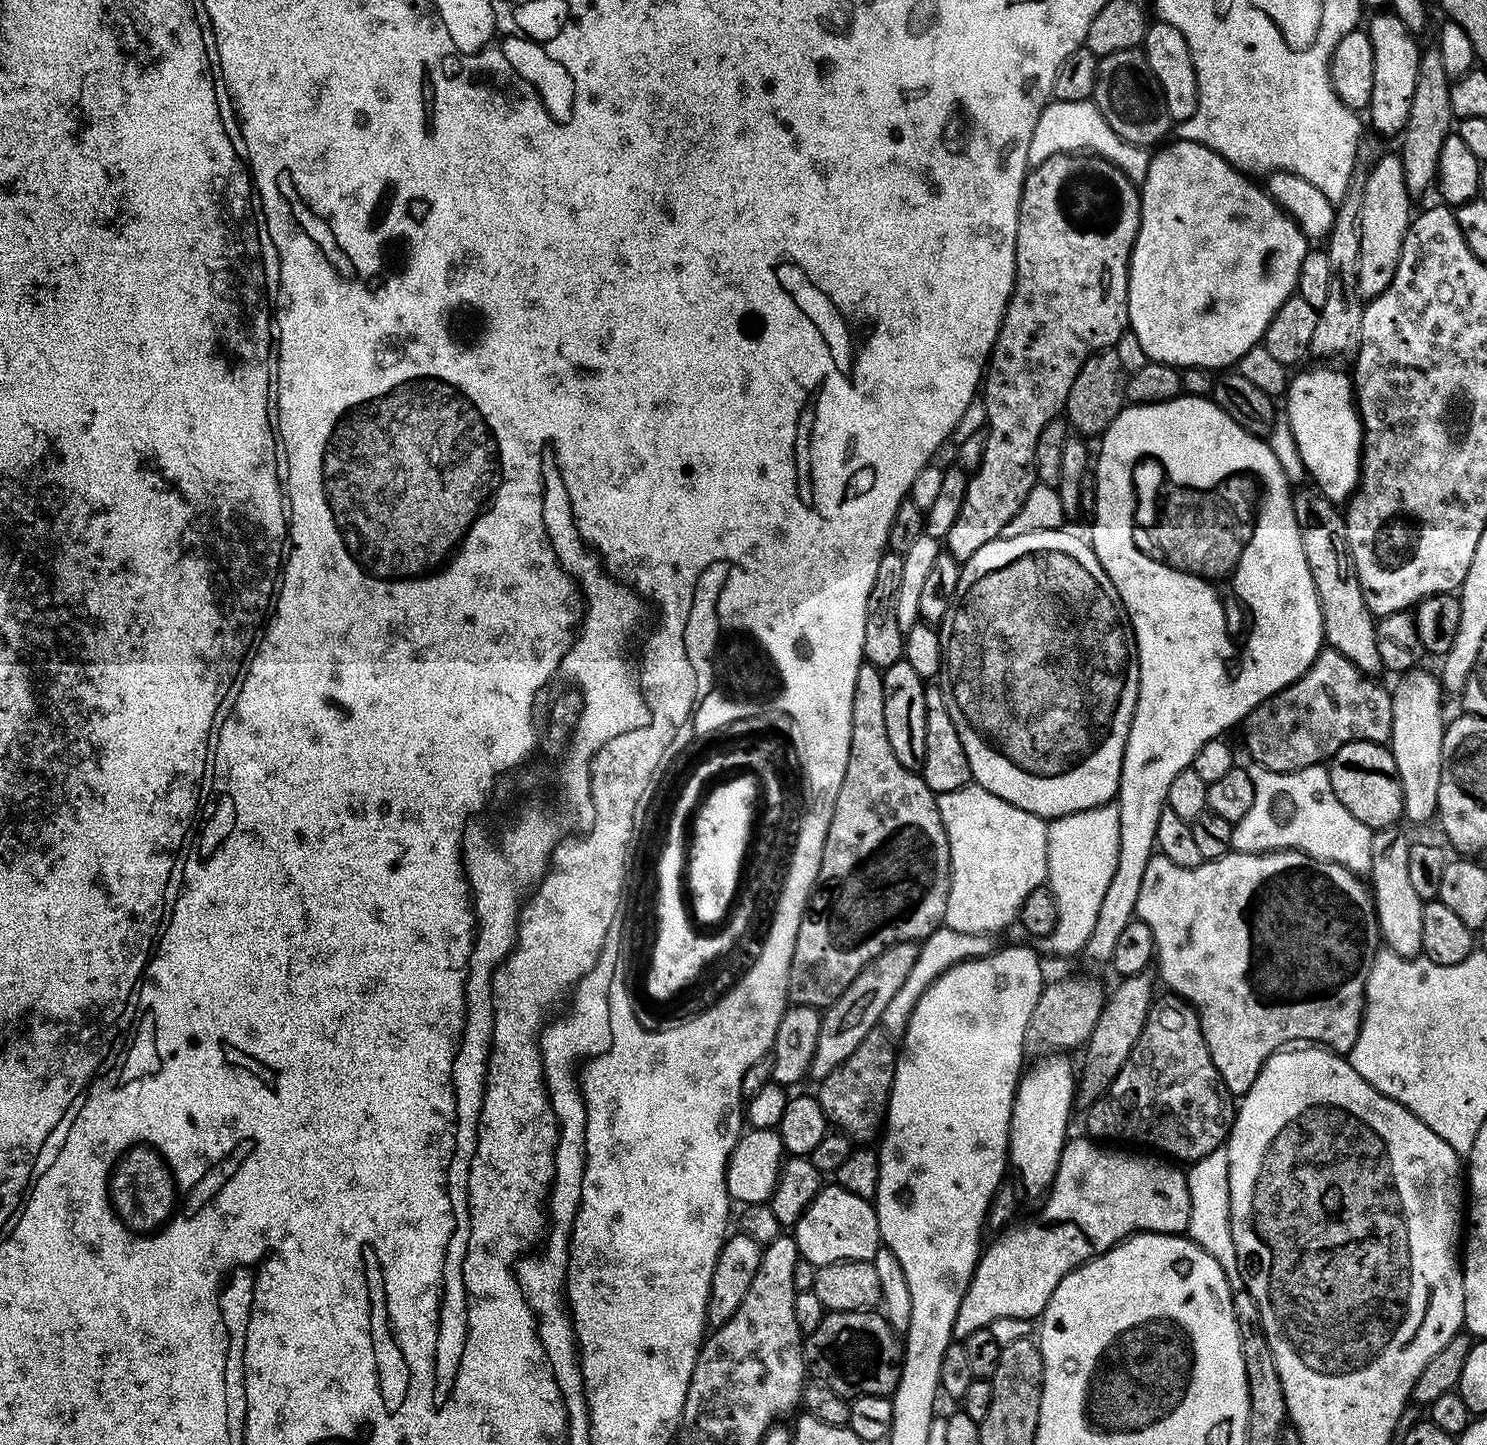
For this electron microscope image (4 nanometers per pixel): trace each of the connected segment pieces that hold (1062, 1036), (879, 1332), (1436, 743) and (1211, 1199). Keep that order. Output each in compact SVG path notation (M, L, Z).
M1072 976L1069 980L1056 980L1045 983L1034 1014L1024 1035L1024 1051L1029 1057L1040 1058L1048 1053L1064 1054L1067 1048L1087 1045L1092 1031L1098 1024L1106 1001L1106 989L1096 980L1087 980L1084 976Z
M879 1311L866 1312L828 1312L822 1318L822 1326L804 1342L806 1368L815 1379L830 1385L838 1395L845 1398L857 1396L891 1397L900 1381L900 1366L904 1362L904 1349L901 1337L888 1324L888 1320Z
M1413 670L1401 675L1396 689L1391 689L1393 722L1390 751L1398 766L1404 795L1404 816L1412 820L1428 820L1436 816L1438 782L1442 778L1442 746L1445 717L1440 717L1442 685L1435 675Z
M1224 1148L1206 1154L1187 1169L1190 1190L1190 1222L1187 1237L1194 1241L1226 1274L1226 1282L1234 1290L1244 1287L1244 1276L1238 1266L1238 1250L1234 1250L1234 1234L1230 1234L1230 1178L1228 1177L1228 1153Z

